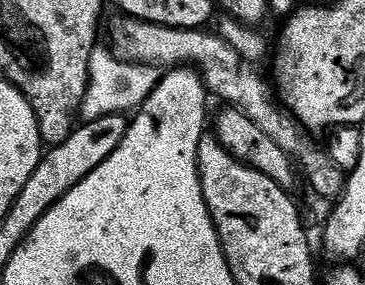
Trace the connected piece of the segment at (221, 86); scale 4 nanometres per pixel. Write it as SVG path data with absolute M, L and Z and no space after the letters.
M115 16L109 26L108 43L117 56L135 63L146 63L154 66L189 66L199 69L199 75L206 91L223 99L224 103L240 109L251 118L251 122L267 134L284 153L309 175L309 184L319 196L332 201L337 199L344 187L344 171L330 161L328 151L319 148L312 140L312 133L298 123L292 113L281 107L273 98L272 89L255 72L250 61L242 59L240 54L229 45L218 33L203 28L181 28L149 23L133 17Z

